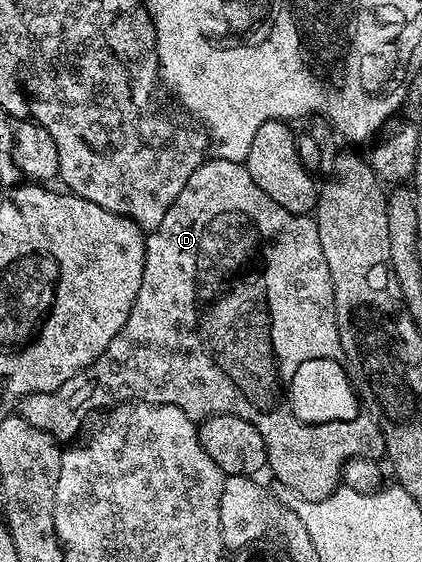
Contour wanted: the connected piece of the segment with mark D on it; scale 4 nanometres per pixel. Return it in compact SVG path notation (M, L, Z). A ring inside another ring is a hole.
M213 156L207 157L206 161L200 164L200 168L196 168L196 172L188 176L188 184L184 184L180 196L176 196L176 200L172 200L172 204L166 208L164 220L160 220L158 227L147 237L140 292L136 292L136 304L132 304L132 312L128 312L124 328L116 332L112 344L104 348L102 355L88 368L72 376L72 380L60 384L60 388L52 392L29 394L27 398L21 399L20 416L28 420L28 424L36 424L40 432L48 432L57 438L59 443L66 444L83 433L84 423L91 416L120 406L123 402L151 402L154 406L175 406L195 420L209 418L211 414L239 414L256 428L256 432L260 432L260 436L264 436L269 473L274 473L274 478L280 485L287 486L294 494L299 494L302 502L319 502L339 489L342 469L348 460L378 460L386 453L386 441L380 432L378 421L369 412L353 414L354 402L356 406L354 383L350 377L346 353L340 344L340 332L334 311L332 276L328 272L328 260L324 260L324 248L320 248L317 221L304 214L288 212L288 208L280 208L280 204L276 204L276 200L272 200L272 196L268 196L268 192L264 192L264 188L260 188L256 180L252 180L243 163Z

